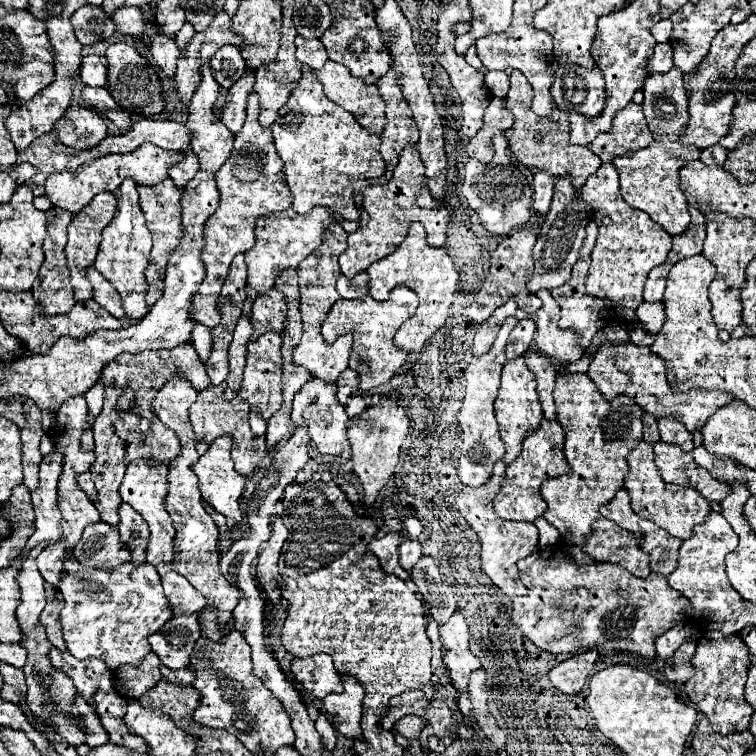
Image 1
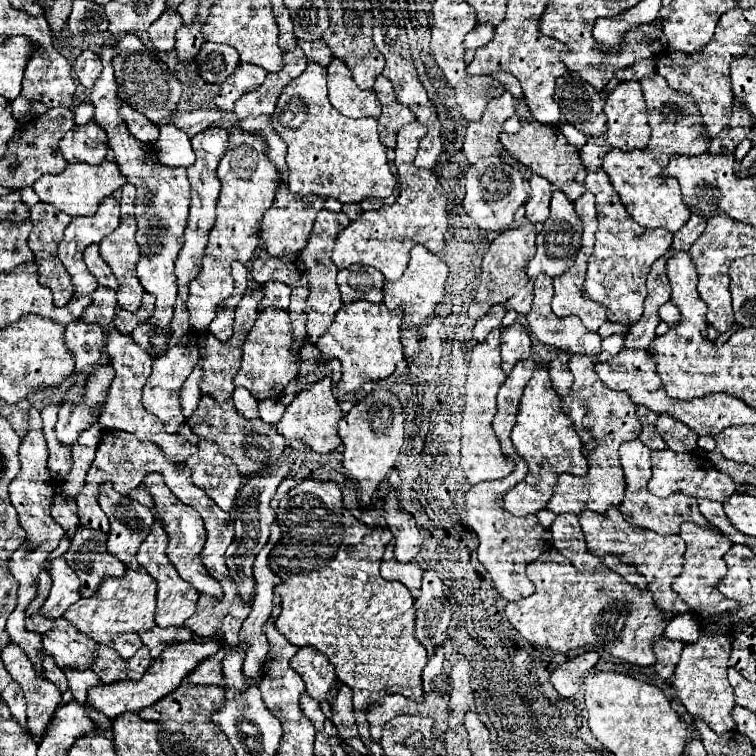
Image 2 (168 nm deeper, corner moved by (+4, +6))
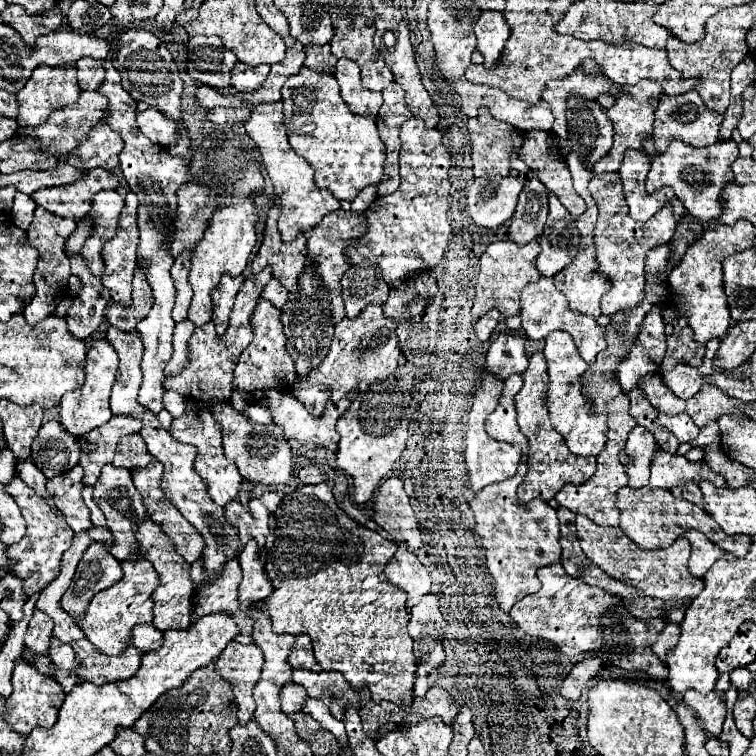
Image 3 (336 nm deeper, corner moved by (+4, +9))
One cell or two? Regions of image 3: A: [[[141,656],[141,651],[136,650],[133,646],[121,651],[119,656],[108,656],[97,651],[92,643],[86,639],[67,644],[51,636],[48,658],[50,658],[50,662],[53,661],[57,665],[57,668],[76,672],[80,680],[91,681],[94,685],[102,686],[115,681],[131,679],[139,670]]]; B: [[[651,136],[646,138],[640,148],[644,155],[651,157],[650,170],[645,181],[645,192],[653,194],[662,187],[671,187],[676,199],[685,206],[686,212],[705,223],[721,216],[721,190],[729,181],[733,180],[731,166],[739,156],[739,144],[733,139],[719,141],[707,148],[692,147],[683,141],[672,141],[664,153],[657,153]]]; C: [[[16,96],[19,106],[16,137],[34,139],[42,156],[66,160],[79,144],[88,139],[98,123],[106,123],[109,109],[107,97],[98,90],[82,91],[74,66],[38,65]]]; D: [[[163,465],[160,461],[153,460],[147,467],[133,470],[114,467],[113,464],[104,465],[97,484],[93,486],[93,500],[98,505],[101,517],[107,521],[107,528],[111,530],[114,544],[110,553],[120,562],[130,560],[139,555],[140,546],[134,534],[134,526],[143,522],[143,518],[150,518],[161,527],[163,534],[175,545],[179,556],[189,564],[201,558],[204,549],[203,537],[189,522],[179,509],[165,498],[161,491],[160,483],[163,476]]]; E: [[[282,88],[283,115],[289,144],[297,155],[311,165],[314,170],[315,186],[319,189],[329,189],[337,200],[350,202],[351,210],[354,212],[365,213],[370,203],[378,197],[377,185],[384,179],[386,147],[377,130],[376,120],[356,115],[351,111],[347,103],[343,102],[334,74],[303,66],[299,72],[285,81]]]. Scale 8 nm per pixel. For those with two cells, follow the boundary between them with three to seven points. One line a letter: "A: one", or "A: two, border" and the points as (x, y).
A: two, border (70, 643), (78, 663), (76, 671)
B: one
C: two, border (81, 90), (78, 97), (71, 104), (54, 110), (39, 124), (19, 126)
D: two, border (132, 470), (131, 480), (140, 494), (147, 514)
E: two, border (377, 184), (372, 183), (365, 186), (350, 202)

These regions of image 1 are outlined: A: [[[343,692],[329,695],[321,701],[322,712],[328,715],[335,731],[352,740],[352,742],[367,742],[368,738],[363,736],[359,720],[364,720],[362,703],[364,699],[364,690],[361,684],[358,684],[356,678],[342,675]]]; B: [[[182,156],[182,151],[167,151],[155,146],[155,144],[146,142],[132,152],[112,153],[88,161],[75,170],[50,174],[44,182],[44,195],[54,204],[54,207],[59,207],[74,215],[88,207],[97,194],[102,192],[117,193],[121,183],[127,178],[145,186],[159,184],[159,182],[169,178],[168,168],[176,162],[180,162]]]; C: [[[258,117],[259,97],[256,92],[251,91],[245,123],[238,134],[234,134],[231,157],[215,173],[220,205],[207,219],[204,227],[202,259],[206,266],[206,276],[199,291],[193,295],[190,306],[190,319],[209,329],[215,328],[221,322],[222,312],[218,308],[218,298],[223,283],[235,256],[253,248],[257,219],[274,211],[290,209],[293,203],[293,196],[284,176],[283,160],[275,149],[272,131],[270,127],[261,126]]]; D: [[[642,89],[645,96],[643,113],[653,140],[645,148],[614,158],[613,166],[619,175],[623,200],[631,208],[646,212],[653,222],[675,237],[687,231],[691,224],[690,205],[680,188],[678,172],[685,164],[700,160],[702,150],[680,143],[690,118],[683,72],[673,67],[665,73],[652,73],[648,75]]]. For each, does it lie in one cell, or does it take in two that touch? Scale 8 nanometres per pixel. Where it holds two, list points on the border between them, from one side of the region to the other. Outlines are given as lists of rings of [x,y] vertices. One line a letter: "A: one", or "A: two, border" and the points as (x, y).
A: one
B: one
C: one
D: one

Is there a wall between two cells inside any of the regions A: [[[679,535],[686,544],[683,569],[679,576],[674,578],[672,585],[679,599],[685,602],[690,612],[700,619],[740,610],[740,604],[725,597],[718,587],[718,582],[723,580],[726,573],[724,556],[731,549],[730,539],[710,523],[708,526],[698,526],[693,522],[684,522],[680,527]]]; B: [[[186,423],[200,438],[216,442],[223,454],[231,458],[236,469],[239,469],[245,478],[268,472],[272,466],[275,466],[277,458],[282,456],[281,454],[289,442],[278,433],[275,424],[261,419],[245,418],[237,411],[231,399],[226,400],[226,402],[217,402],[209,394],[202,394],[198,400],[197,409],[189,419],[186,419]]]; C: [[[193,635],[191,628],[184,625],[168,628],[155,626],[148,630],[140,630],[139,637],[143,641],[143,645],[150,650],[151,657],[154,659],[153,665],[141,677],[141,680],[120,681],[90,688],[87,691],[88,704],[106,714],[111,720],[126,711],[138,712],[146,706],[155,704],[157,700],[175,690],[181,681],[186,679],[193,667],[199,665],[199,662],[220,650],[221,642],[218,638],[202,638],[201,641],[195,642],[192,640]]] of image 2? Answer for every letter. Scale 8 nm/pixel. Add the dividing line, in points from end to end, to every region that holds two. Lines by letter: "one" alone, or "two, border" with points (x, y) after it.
A: one
B: one
C: two, border (191, 640), (173, 643), (154, 659)

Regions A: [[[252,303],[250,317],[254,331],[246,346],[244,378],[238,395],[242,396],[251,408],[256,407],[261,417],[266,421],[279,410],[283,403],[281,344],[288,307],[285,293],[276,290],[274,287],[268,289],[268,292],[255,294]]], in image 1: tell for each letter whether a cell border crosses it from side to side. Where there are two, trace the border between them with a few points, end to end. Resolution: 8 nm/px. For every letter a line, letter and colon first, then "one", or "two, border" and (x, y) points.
A: two, border (281, 333), (279, 331), (267, 331), (250, 341)

